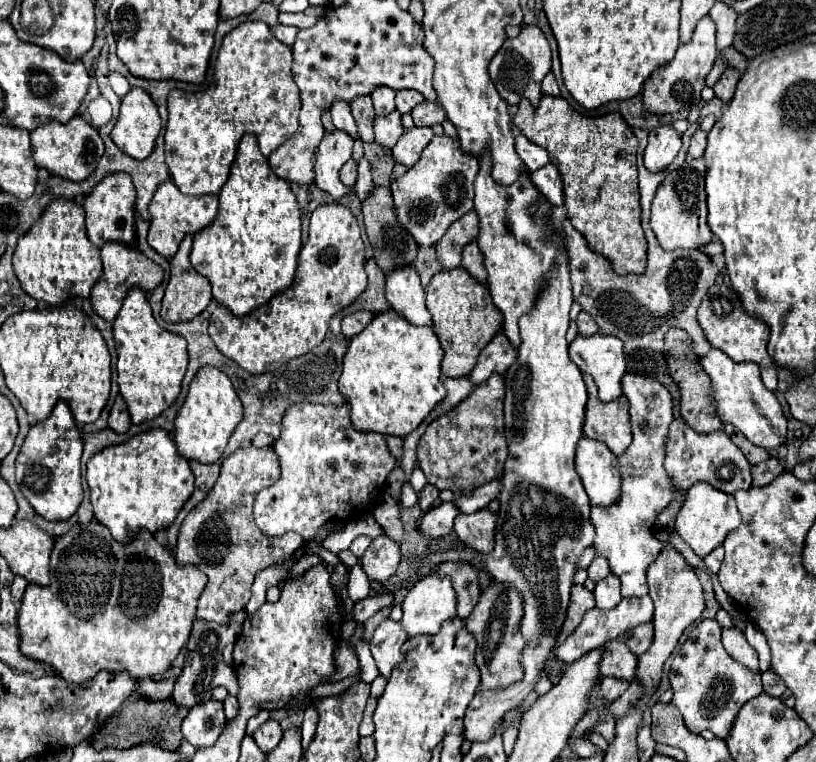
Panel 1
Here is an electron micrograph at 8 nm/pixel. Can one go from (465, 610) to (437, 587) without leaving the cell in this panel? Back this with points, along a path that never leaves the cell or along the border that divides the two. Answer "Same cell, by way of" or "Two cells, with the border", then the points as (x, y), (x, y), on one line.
Two cells, with the border (430, 574), (436, 574), (439, 578), (444, 578), (446, 576), (451, 579), (456, 594), (457, 615)

